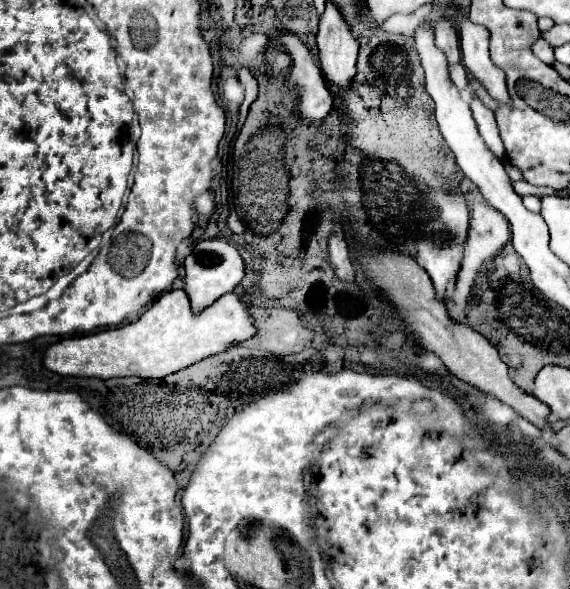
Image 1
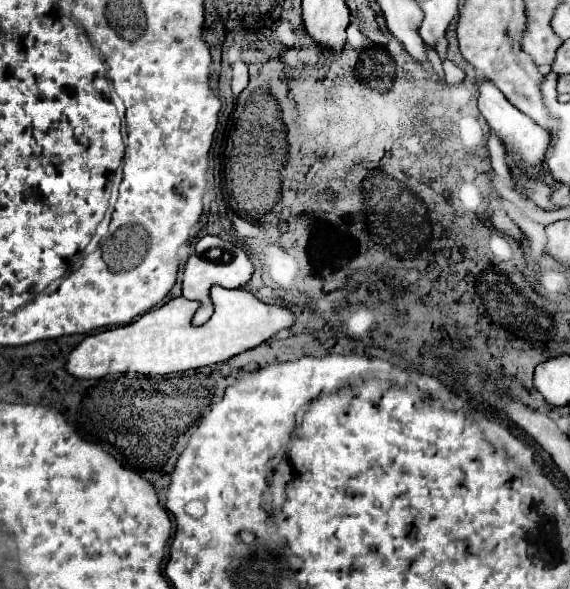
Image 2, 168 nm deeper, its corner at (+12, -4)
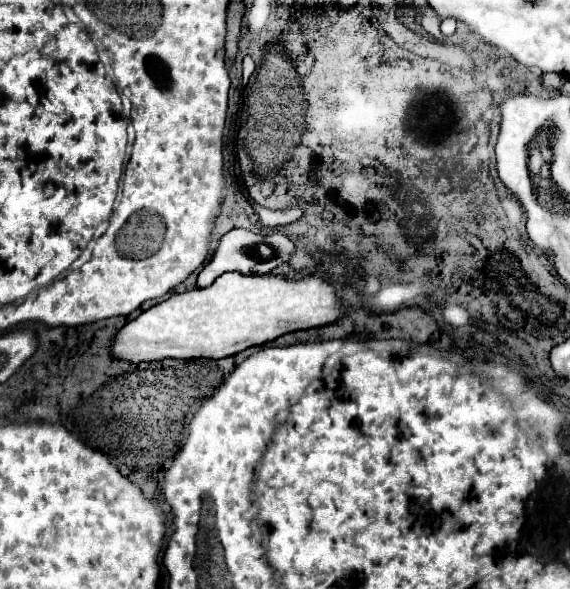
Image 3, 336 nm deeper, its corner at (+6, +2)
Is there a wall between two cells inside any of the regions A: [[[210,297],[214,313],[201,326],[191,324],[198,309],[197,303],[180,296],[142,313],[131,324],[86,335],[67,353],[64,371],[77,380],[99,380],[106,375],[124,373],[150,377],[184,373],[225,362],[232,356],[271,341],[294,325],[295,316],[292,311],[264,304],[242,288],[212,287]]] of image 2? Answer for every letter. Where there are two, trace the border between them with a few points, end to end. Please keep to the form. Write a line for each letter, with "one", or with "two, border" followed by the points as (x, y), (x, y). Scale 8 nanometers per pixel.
A: one

